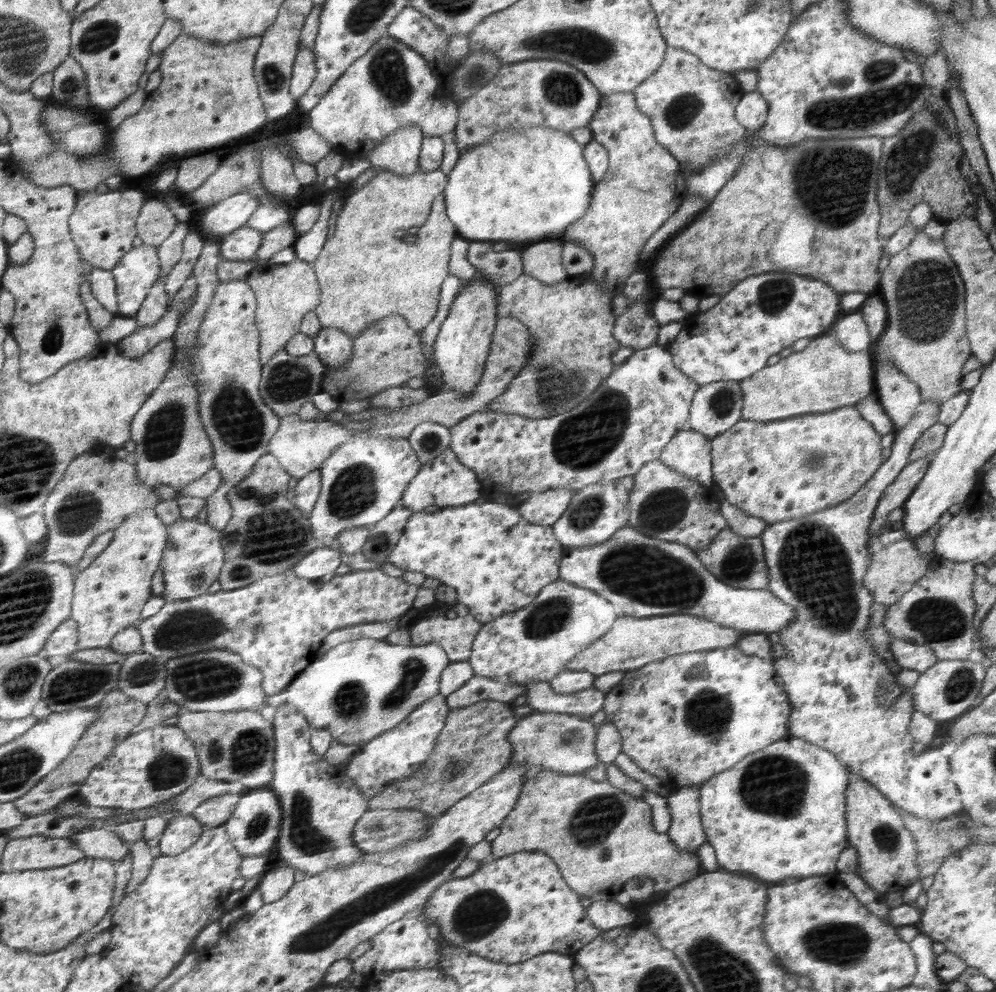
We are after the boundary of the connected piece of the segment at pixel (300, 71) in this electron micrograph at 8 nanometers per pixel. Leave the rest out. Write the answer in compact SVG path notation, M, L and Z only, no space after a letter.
M299 47L298 58L295 59L294 74L291 78L291 96L300 99L315 83L318 74L318 64L314 49Z

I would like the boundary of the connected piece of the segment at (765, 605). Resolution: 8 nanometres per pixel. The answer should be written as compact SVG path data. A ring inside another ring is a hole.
M628 524L607 542L567 550L560 562L559 579L592 589L607 597L618 617L672 615L702 616L744 634L780 632L795 622L792 604L766 589L736 588L708 572L698 553L688 545L660 540Z

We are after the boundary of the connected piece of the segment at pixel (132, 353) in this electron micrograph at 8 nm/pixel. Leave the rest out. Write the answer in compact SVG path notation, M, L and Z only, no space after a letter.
M192 274L180 293L176 295L171 310L156 326L141 328L134 335L128 336L118 344L122 356L138 358L148 354L153 348L173 341L175 334L181 327L183 318L187 315L186 312L193 308L192 304L194 304L194 298L196 298L198 291L198 279L195 274Z

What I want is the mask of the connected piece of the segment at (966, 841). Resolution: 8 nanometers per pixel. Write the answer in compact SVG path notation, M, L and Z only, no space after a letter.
M966 812L950 815L940 821L928 821L928 819L916 817L910 813L902 813L902 817L907 828L911 830L916 848L919 850L920 879L935 875L936 871L943 866L942 862L955 852L962 851L963 848L970 847L972 844L980 844L976 842L976 836L972 836L974 834L970 828L972 819Z

